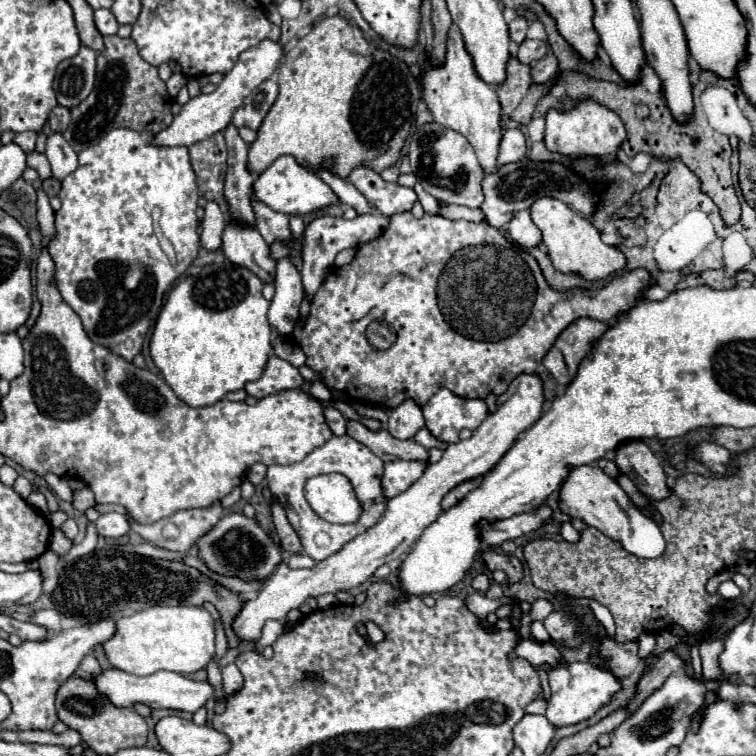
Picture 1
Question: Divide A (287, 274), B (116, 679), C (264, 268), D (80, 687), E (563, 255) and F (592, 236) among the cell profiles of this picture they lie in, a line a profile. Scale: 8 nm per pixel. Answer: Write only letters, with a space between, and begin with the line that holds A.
A
B
C
D
E F

